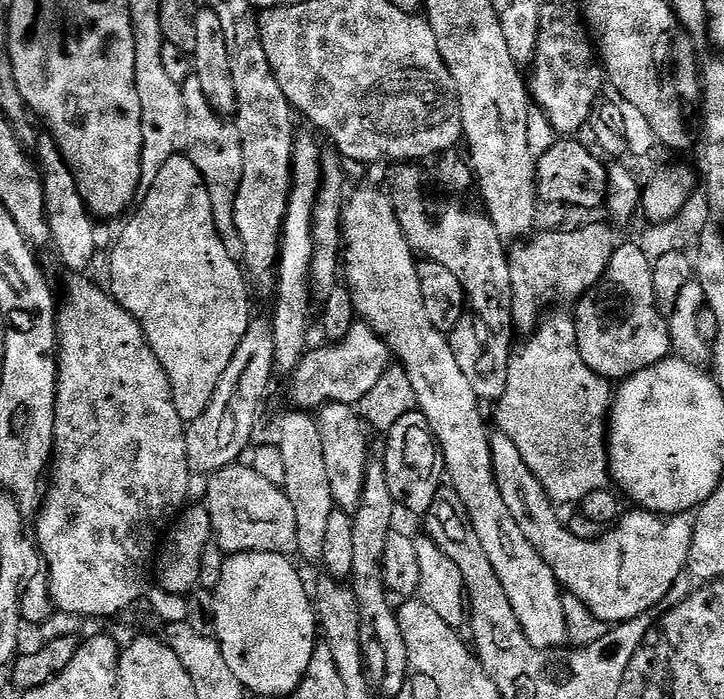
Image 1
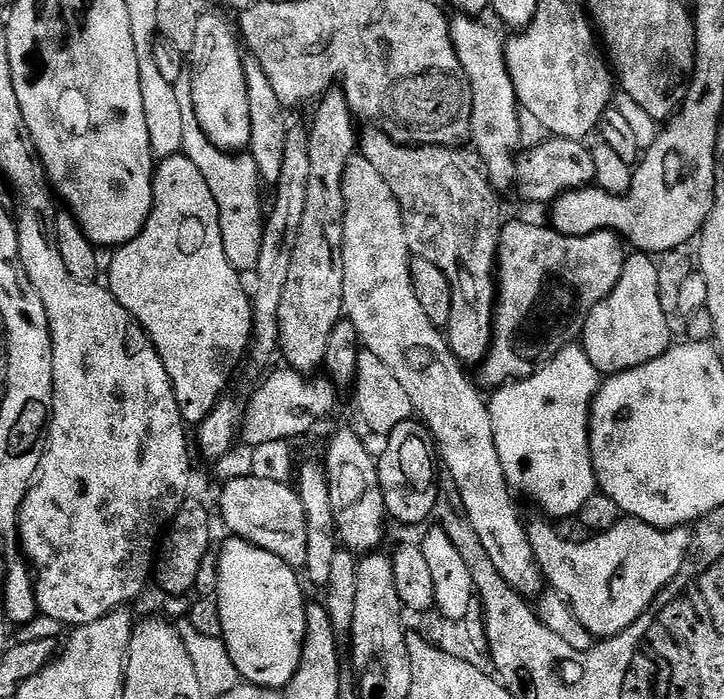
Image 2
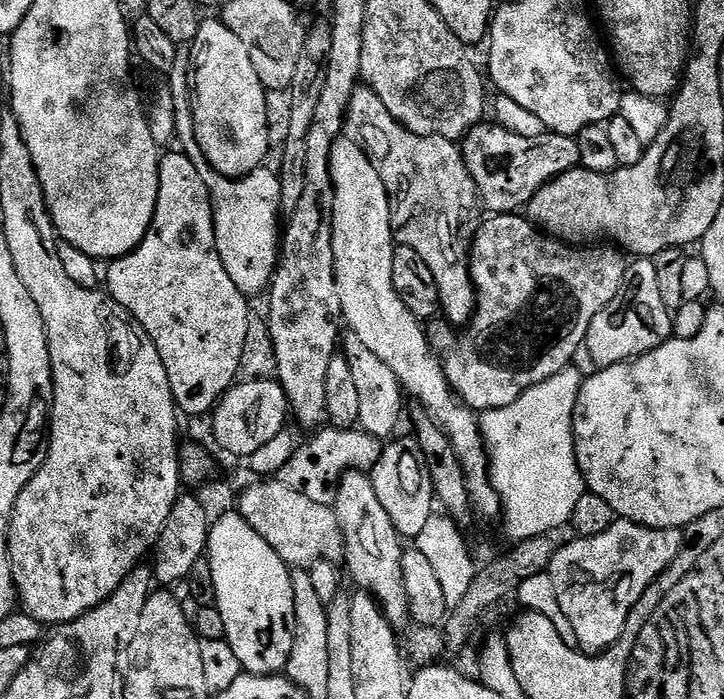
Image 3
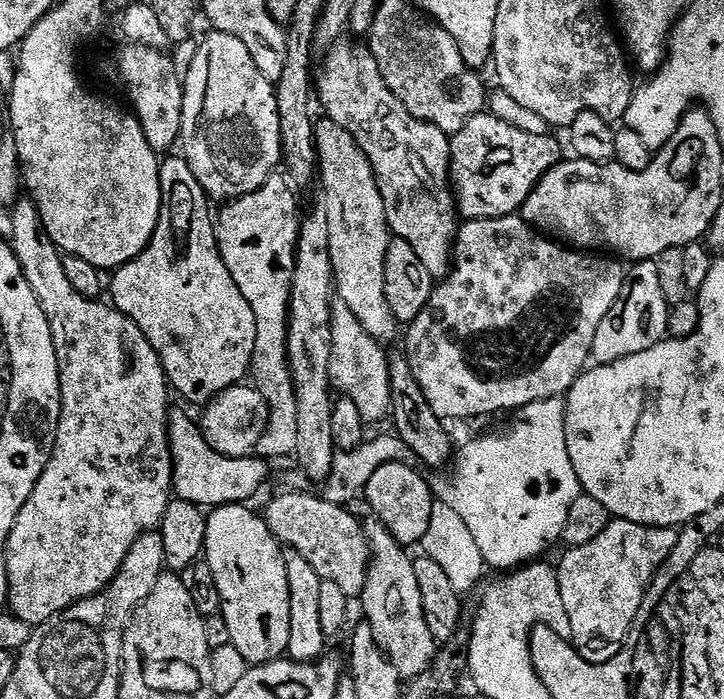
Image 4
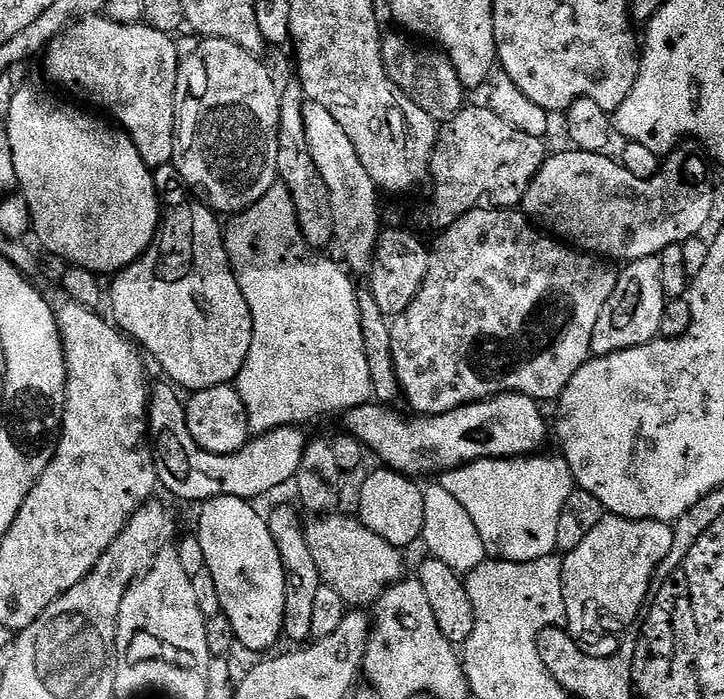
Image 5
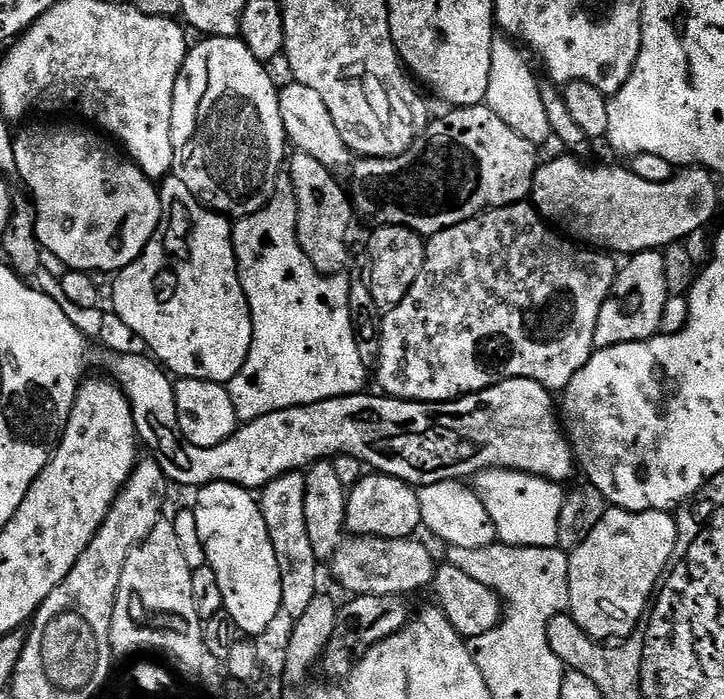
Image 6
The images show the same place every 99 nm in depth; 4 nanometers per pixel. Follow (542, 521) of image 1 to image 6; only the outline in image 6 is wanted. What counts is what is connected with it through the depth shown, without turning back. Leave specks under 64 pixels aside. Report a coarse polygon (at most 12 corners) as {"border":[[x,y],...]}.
{"border":[[609,507],[568,557],[567,611],[631,637],[674,554],[672,512]]}

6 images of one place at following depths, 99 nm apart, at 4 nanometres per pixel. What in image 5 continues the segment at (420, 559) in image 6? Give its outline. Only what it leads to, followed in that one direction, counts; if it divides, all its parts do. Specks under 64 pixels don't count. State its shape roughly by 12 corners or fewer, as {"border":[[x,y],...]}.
{"border":[[355,515],[309,519],[306,546],[345,605],[405,579],[405,553]]}

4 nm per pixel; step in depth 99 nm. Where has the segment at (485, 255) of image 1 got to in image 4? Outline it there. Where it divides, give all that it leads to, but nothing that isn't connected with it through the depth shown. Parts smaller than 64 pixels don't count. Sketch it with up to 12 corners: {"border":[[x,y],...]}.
{"border":[[337,42],[314,88],[358,142],[391,235],[434,278],[458,231],[450,136],[414,118],[371,47]]}

